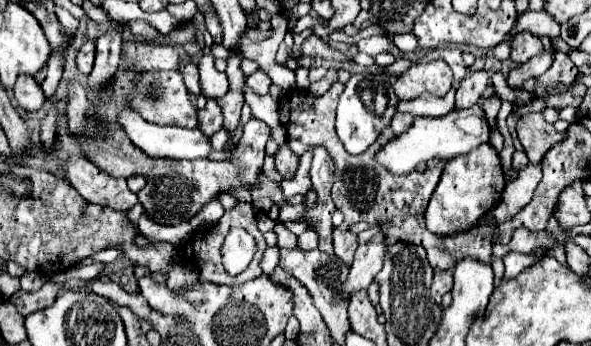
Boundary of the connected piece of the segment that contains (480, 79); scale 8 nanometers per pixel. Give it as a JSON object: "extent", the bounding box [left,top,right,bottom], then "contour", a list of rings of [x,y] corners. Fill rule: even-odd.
{"extent":[454,71,488,109],"contour":[[[476,71],[476,73],[468,73],[466,79],[460,83],[456,97],[454,97],[454,109],[468,109],[472,105],[478,103],[478,99],[482,97],[484,89],[488,83],[488,73],[486,71]]]}

